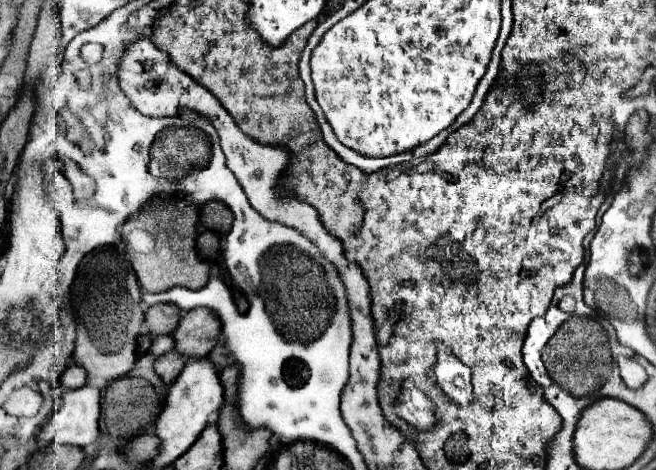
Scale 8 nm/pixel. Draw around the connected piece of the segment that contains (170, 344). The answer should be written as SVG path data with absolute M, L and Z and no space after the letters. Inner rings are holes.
M170 334L168 336L156 336L152 342L152 348L150 348L150 352L154 356L162 356L170 350L174 350L174 338L170 338Z

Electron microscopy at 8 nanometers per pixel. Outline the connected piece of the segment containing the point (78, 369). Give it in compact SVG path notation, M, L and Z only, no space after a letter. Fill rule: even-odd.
M72 364L72 366L68 366L66 368L66 372L62 374L62 388L80 388L80 386L84 386L86 384L86 370L82 368L82 366L78 366L78 364Z

